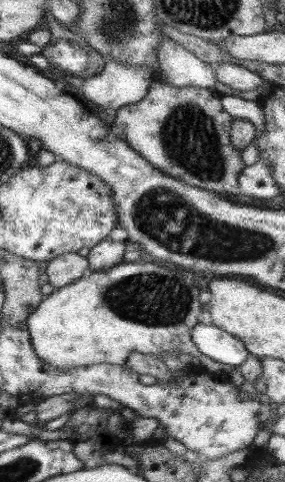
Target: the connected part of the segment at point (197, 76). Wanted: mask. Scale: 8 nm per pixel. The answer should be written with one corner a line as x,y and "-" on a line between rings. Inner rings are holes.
171,38
160,42
159,63
158,76
174,87
220,88
214,65
201,60

